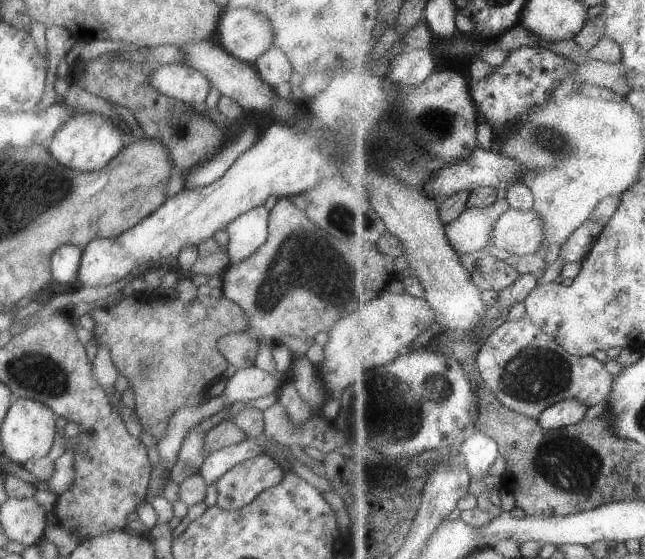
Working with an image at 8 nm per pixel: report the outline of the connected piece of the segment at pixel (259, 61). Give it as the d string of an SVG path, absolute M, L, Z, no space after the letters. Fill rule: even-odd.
M271 46L260 54L254 60L253 67L258 72L260 79L272 89L284 82L289 82L290 74L293 73L287 55L276 46Z

